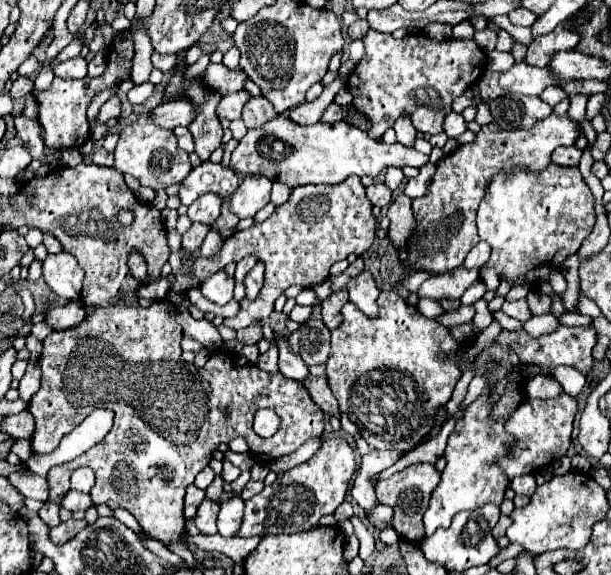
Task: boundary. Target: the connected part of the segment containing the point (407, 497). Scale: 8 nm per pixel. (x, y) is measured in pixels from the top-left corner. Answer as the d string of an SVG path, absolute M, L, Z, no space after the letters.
M412 464L404 468L402 472L396 472L388 480L380 480L376 484L376 496L380 504L388 504L394 508L392 528L398 532L402 540L410 540L414 544L424 540L424 526L422 526L422 514L428 508L428 500L432 496L432 490L440 484L440 472L434 464Z

